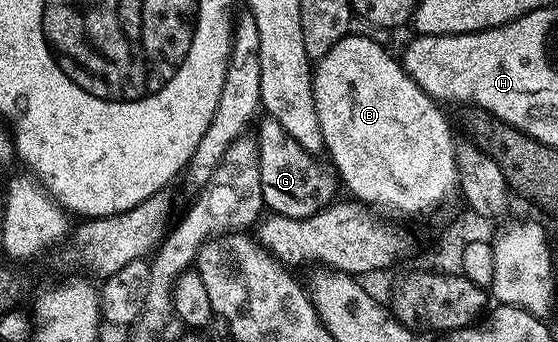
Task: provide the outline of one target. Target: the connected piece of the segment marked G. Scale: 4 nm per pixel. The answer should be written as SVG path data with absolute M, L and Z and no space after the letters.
M264 117L259 123L260 128L254 131L254 138L258 145L265 208L278 215L305 219L333 202L337 198L336 187L338 188L333 172L327 166L324 168L313 152L294 141L294 137L290 137L290 133L286 133L286 129L282 129L276 119Z

